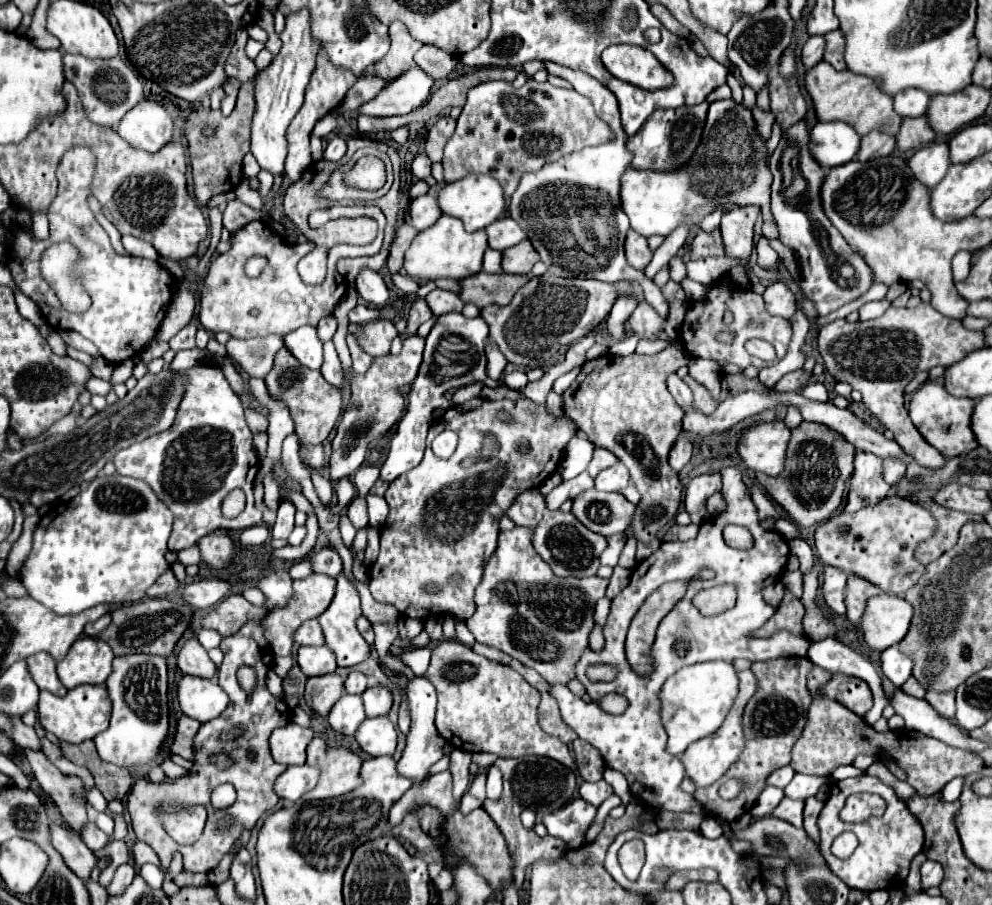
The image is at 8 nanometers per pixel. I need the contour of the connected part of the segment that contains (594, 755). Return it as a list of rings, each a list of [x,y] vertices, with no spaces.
[[[576,739],[572,743],[572,751],[574,751],[574,757],[576,757],[576,765],[578,765],[578,771],[582,775],[584,781],[600,781],[602,779],[602,773],[606,769],[606,763],[600,755],[600,751],[596,747],[592,747],[590,743],[582,741],[582,739]]]

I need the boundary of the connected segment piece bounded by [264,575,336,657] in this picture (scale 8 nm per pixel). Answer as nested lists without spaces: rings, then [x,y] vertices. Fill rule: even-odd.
[[[310,575],[306,579],[298,579],[294,581],[294,591],[296,591],[296,597],[294,601],[290,601],[290,605],[286,609],[280,609],[280,611],[274,611],[264,623],[266,627],[266,639],[270,643],[270,649],[276,657],[286,657],[292,655],[292,645],[294,645],[294,633],[296,629],[306,621],[306,619],[312,619],[312,617],[318,617],[322,611],[326,611],[326,607],[330,605],[332,597],[334,597],[334,587],[336,587],[336,579],[328,577],[328,575]]]

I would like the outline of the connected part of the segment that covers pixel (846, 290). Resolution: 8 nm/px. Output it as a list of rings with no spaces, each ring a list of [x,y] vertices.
[[[804,119],[782,133],[770,157],[770,169],[774,175],[770,207],[780,229],[780,241],[798,253],[802,291],[814,301],[818,315],[824,317],[866,293],[872,285],[872,271],[864,259],[850,249],[822,209],[822,179],[826,171],[810,153],[810,131]]]

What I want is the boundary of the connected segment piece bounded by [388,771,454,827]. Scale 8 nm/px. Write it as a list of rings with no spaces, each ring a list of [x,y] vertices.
[[[450,771],[436,773],[430,779],[424,779],[422,783],[410,787],[406,795],[402,795],[402,799],[394,803],[394,807],[390,809],[390,817],[388,817],[390,827],[396,827],[398,823],[402,823],[402,819],[408,813],[412,813],[422,805],[432,805],[438,811],[442,811],[442,815],[450,815],[450,811],[454,809]]]

